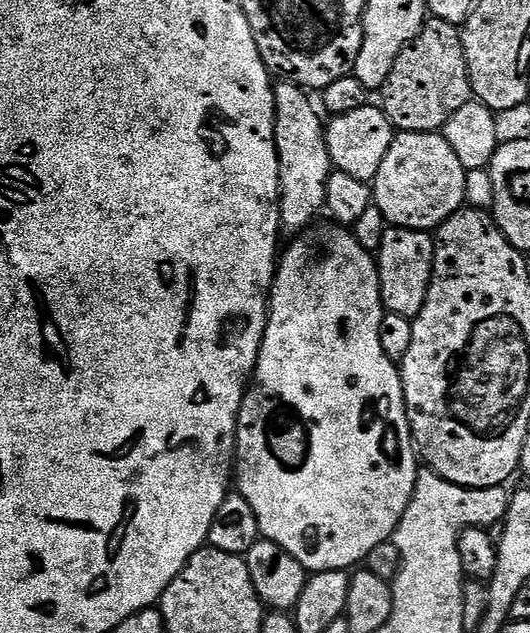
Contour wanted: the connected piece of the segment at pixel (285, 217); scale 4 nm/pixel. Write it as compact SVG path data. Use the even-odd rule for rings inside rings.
M280 83L274 89L276 122L274 139L280 168L280 223L285 234L300 235L304 228L325 208L328 177L334 172L328 144L324 138L326 128L321 110L300 86Z

